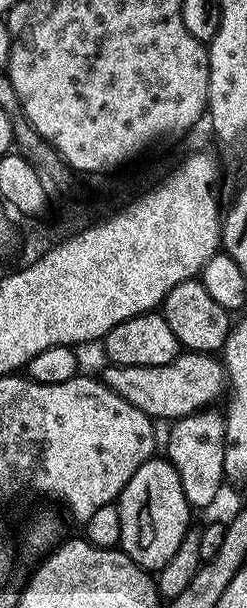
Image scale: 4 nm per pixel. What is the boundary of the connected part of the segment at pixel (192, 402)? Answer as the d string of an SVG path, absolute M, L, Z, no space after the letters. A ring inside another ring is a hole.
M184 351L170 363L162 363L162 367L126 367L111 363L105 366L102 380L106 387L110 387L110 391L114 391L114 395L126 399L126 403L138 407L138 411L150 418L161 417L165 423L215 406L215 401L226 393L223 364L215 356L206 353Z

